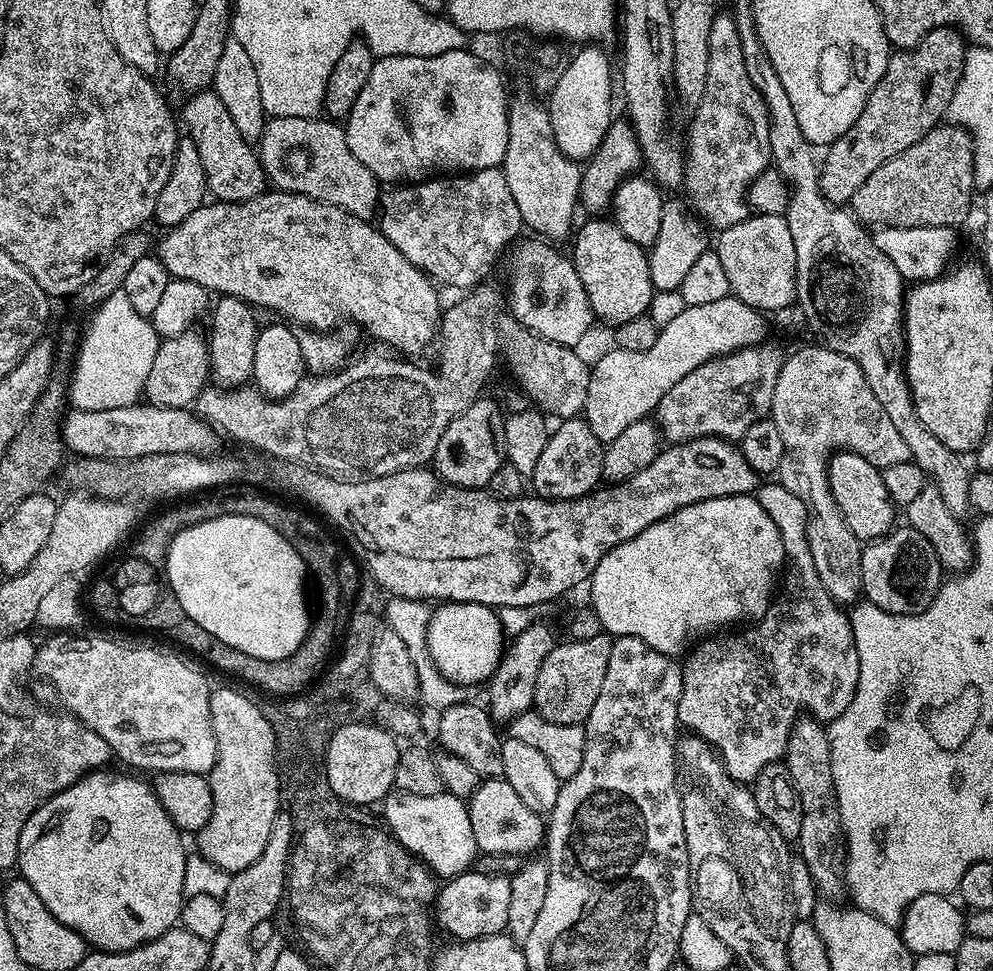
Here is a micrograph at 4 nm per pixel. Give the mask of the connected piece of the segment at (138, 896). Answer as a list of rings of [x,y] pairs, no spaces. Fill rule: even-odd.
[[[108,771],[89,772],[80,780],[74,781],[66,790],[54,794],[49,800],[36,807],[34,814],[30,814],[26,826],[22,826],[22,834],[18,838],[16,868],[19,869],[22,879],[30,882],[34,894],[38,894],[38,898],[42,898],[42,902],[46,902],[46,910],[50,910],[50,914],[54,914],[54,918],[58,918],[58,922],[62,922],[62,926],[77,932],[84,939],[85,944],[102,952],[128,952],[131,948],[137,948],[140,944],[150,942],[177,927],[186,899],[183,888],[186,849],[184,850],[184,844],[180,841],[182,839],[180,829],[174,826],[174,822],[170,818],[170,814],[166,814],[162,802],[158,802],[155,787],[149,781],[147,784],[146,781],[139,780],[139,778],[144,779],[139,775],[123,776],[120,772]]]

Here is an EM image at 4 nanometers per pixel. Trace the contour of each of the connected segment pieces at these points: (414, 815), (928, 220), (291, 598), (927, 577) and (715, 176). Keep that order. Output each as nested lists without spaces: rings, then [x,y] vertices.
[[[393,790],[384,797],[383,808],[383,823],[387,831],[407,852],[424,861],[437,877],[459,876],[475,865],[478,849],[474,842],[474,829],[470,826],[468,805],[461,797],[445,791],[438,794],[410,794]]]
[[[941,122],[931,128],[914,146],[906,146],[902,154],[894,154],[890,162],[882,162],[854,194],[850,202],[850,211],[861,224],[877,228],[946,228],[957,226],[968,216],[972,208],[972,188],[977,187],[972,157],[972,136],[959,124]]]
[[[218,514],[213,520],[179,529],[168,542],[166,575],[168,584],[172,587],[172,593],[175,594],[180,603],[181,613],[187,619],[198,622],[198,626],[202,626],[202,630],[214,634],[214,638],[226,642],[226,646],[234,646],[234,650],[242,650],[242,654],[250,654],[254,658],[262,658],[263,660],[281,660],[290,654],[294,654],[294,650],[298,650],[298,646],[302,646],[302,642],[308,636],[310,612],[308,616],[308,604],[304,601],[306,569],[298,550],[294,550],[294,546],[290,546],[290,542],[286,542],[286,538],[282,538],[282,534],[278,534],[275,523],[267,524],[253,516]]]
[[[911,526],[893,527],[892,531],[877,540],[867,541],[860,549],[860,587],[863,599],[869,600],[874,606],[886,610],[890,614],[899,616],[914,616],[930,606],[942,583],[942,569],[940,560],[936,557],[936,551],[930,546],[918,530]]]
[[[717,14],[714,26],[710,26],[710,59],[706,70],[706,90],[699,104],[695,105],[692,125],[688,128],[686,159],[684,161],[683,189],[688,190],[686,200],[697,216],[712,230],[723,230],[742,222],[750,215],[748,188],[770,164],[768,143],[770,142],[770,122],[766,102],[762,94],[750,82],[746,74],[746,62],[742,62],[742,44],[738,38],[735,15]]]

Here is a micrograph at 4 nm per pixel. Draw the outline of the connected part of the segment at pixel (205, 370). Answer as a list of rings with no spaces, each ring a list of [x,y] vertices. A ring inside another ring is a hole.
[[[189,330],[161,339],[142,395],[147,403],[159,408],[188,408],[195,405],[211,377],[208,342],[201,333],[200,336],[196,330]]]

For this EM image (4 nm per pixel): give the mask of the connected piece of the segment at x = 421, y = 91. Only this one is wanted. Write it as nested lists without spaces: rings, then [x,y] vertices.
[[[468,48],[437,56],[382,56],[373,63],[370,78],[346,118],[344,132],[351,153],[380,182],[423,182],[441,174],[500,168],[508,145],[509,103],[499,70]]]

